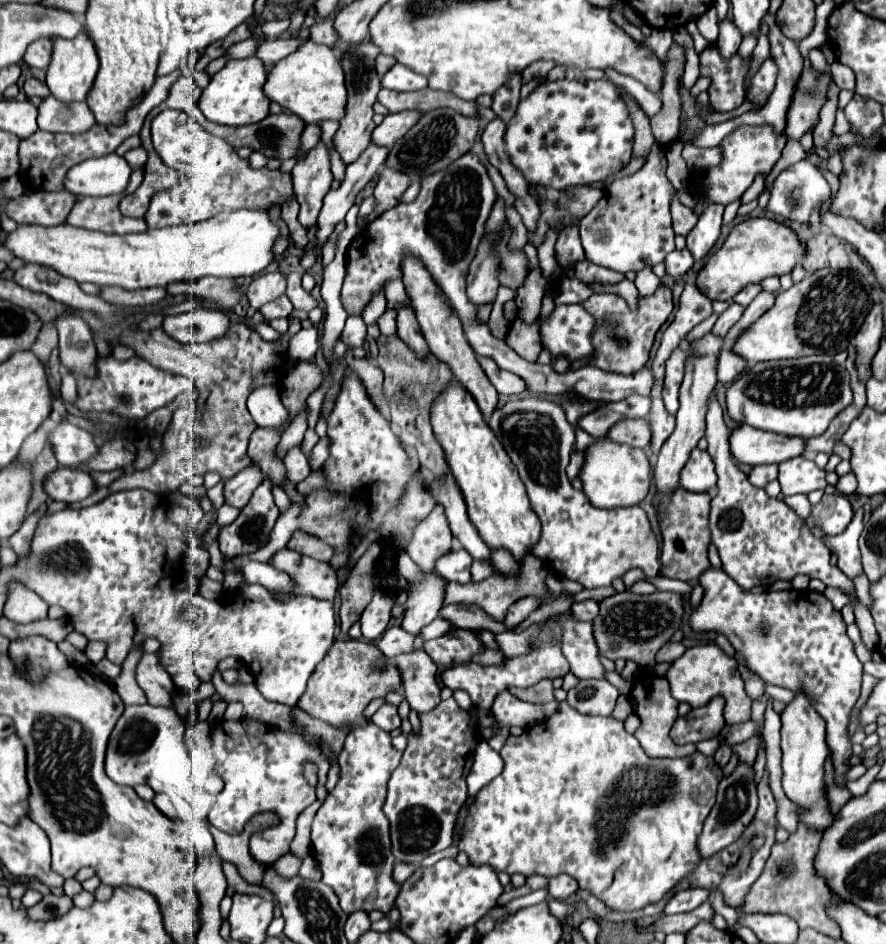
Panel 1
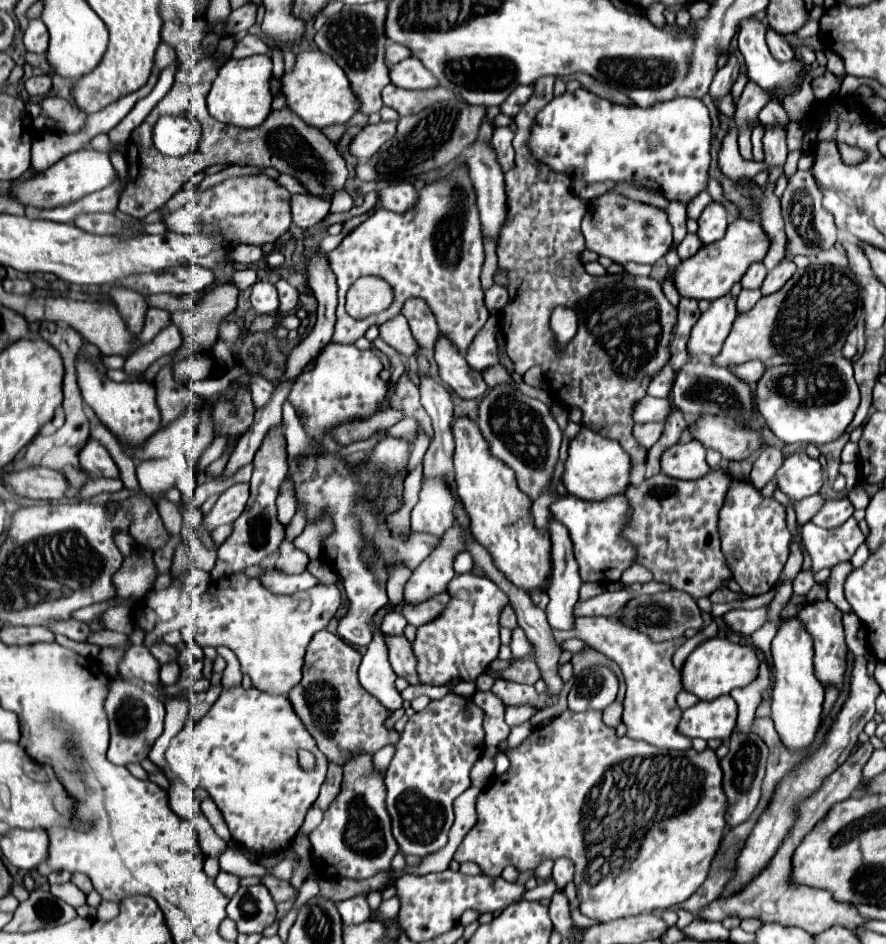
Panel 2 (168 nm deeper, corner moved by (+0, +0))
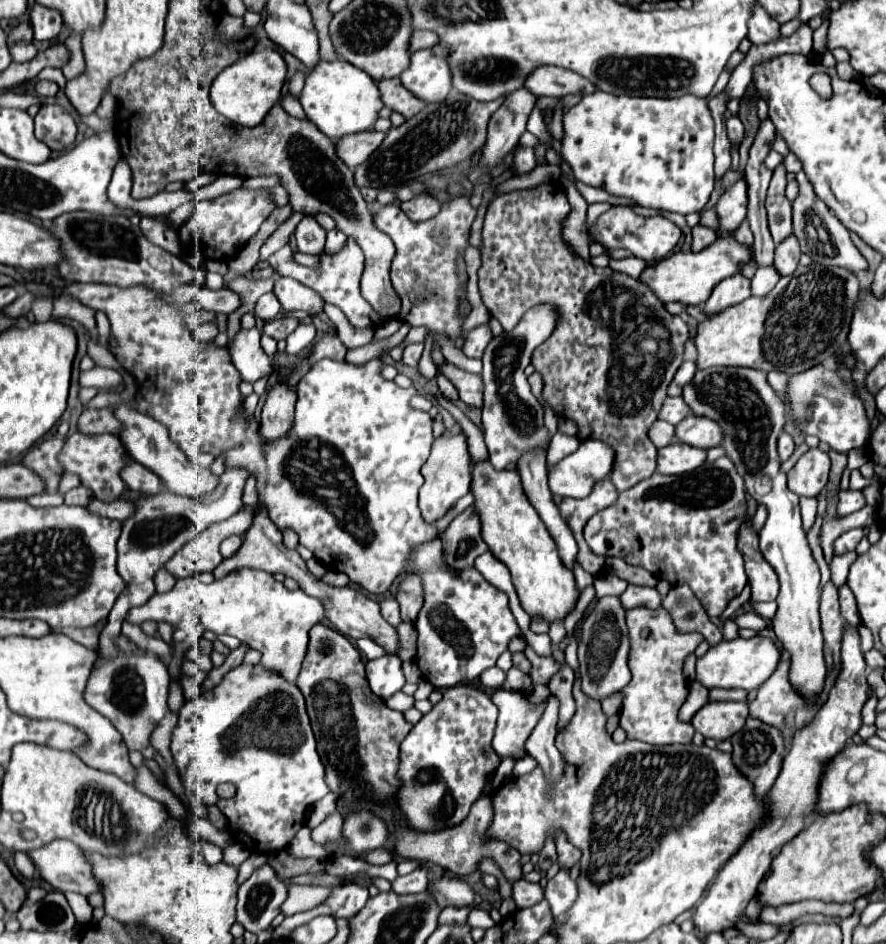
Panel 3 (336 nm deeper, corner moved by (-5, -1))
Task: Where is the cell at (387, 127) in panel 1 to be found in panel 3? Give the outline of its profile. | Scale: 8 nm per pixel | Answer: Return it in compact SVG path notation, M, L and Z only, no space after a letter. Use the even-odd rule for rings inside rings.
M367 130L367 132L357 132L357 134L349 134L345 138L339 138L335 142L335 150L339 154L339 158L351 168L355 170L359 164L363 164L371 152L377 150L377 146L383 142L385 134L377 132L377 130Z

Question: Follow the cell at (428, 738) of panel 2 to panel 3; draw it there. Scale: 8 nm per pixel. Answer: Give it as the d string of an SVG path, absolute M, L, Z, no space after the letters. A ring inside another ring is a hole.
M461 684L453 690L445 690L443 698L425 714L409 732L401 744L401 766L399 778L403 782L399 790L399 806L405 814L405 822L415 830L441 830L459 824L467 814L471 804L481 796L487 780L497 770L501 758L491 746L497 722L497 706L491 702L491 692L483 688Z

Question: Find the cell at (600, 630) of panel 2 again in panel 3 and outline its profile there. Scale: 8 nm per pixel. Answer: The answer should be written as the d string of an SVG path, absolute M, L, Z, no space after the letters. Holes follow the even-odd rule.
M631 608L627 612L627 628L629 628L629 638L631 638L629 670L633 674L633 678L625 686L625 690L621 690L623 702L621 702L621 710L619 710L619 726L627 732L627 738L637 738L647 744L655 744L655 746L689 744L695 734L693 726L677 720L677 712L689 694L689 682L683 676L683 662L703 642L703 636L697 632L679 632L673 626L673 618L669 618L669 612L665 608L657 608L657 610Z

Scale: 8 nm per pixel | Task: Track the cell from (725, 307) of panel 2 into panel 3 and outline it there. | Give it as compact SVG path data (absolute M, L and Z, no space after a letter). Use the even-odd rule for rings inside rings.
M737 272L731 278L721 280L713 288L713 292L711 292L709 300L705 302L703 310L705 310L705 314L715 314L719 310L725 310L733 304L747 300L749 296L751 296L751 280L745 278L741 272Z

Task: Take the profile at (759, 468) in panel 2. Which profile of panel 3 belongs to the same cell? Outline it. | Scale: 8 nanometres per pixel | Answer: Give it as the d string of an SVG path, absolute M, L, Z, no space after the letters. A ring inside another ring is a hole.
M783 432L783 434L779 436L779 458L781 458L783 462L789 460L789 456L793 454L793 450L795 450L795 444L793 444L791 434Z

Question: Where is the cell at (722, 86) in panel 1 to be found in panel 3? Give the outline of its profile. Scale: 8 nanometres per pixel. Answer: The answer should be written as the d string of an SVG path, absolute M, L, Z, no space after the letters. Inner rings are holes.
M731 116L727 120L727 136L729 136L731 144L741 144L741 140L743 140L743 124L741 124L741 120L737 116Z

